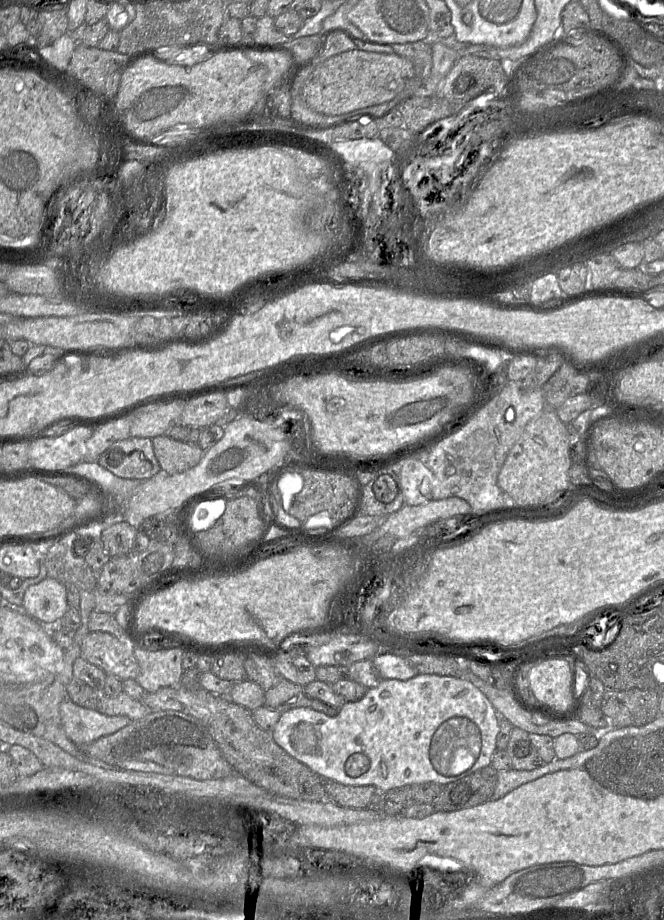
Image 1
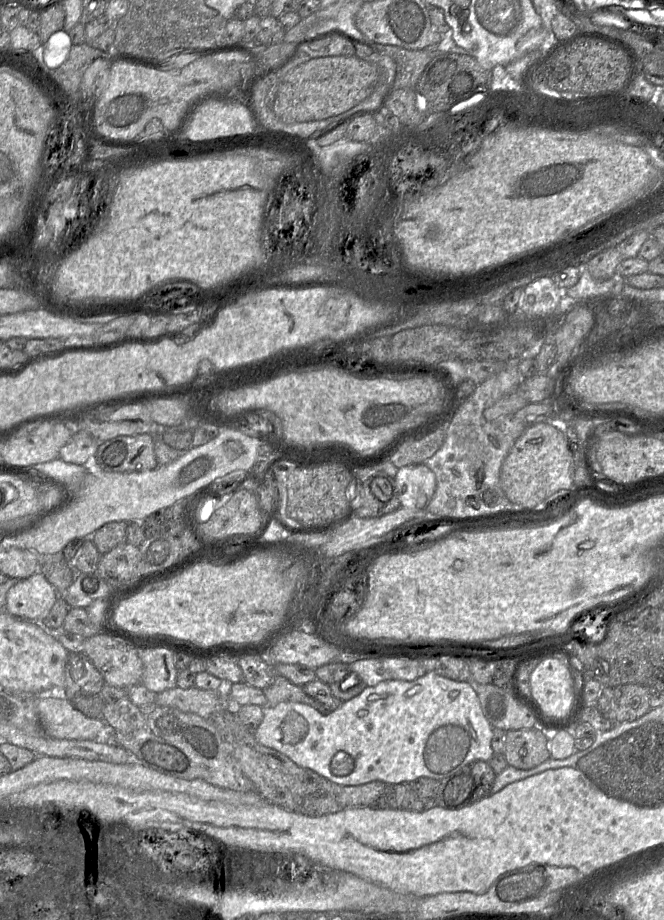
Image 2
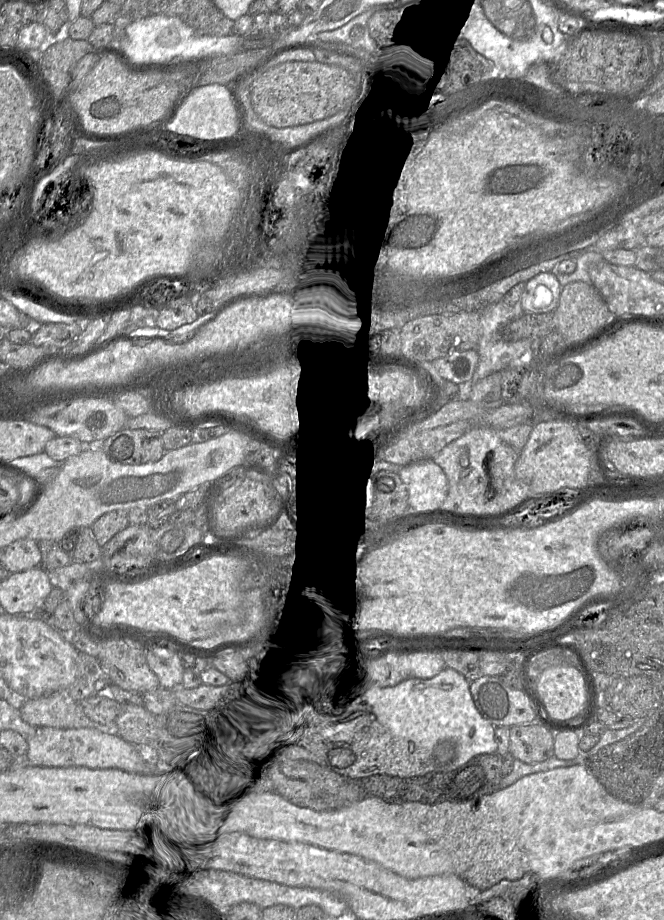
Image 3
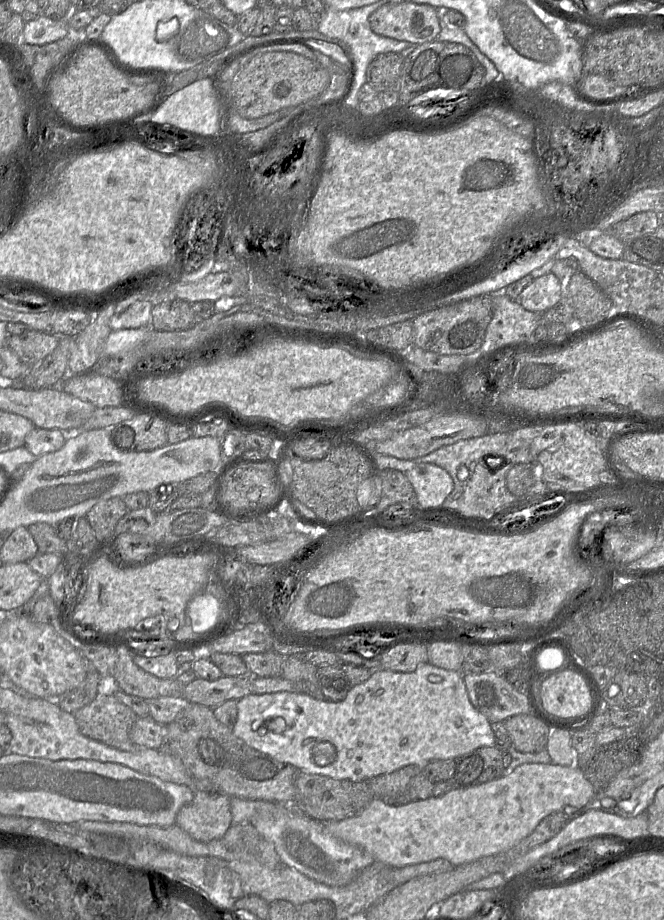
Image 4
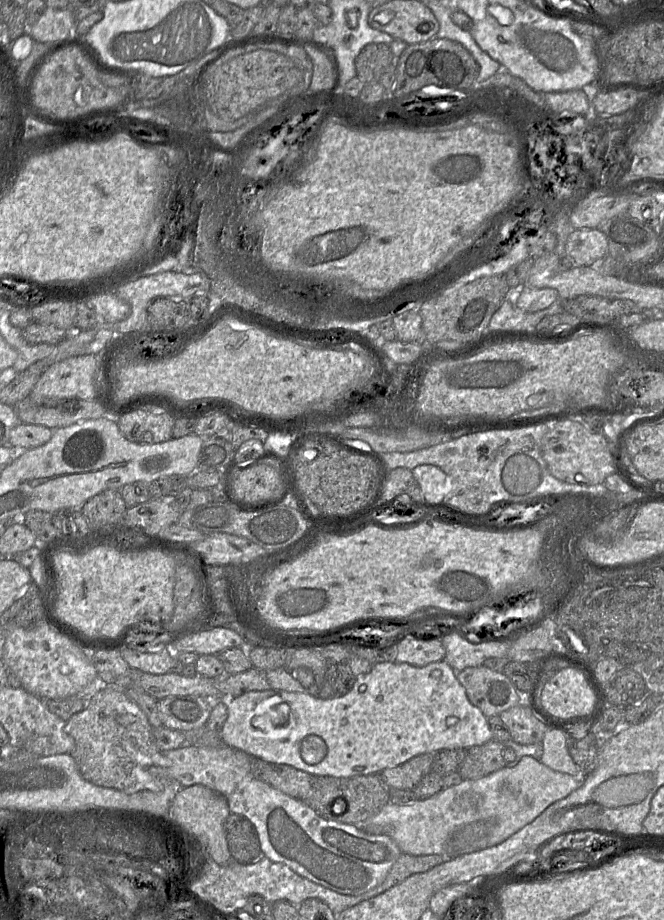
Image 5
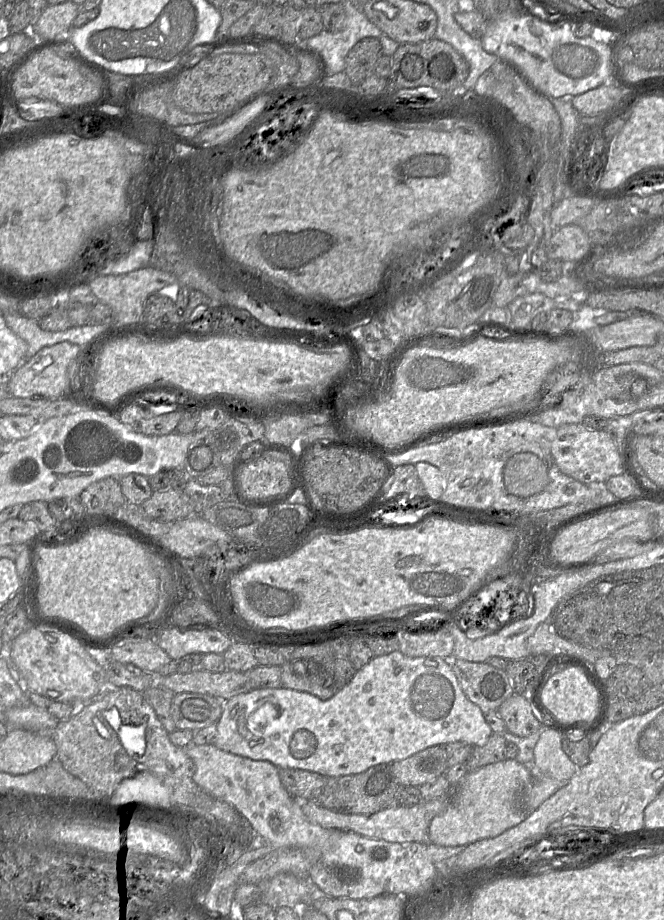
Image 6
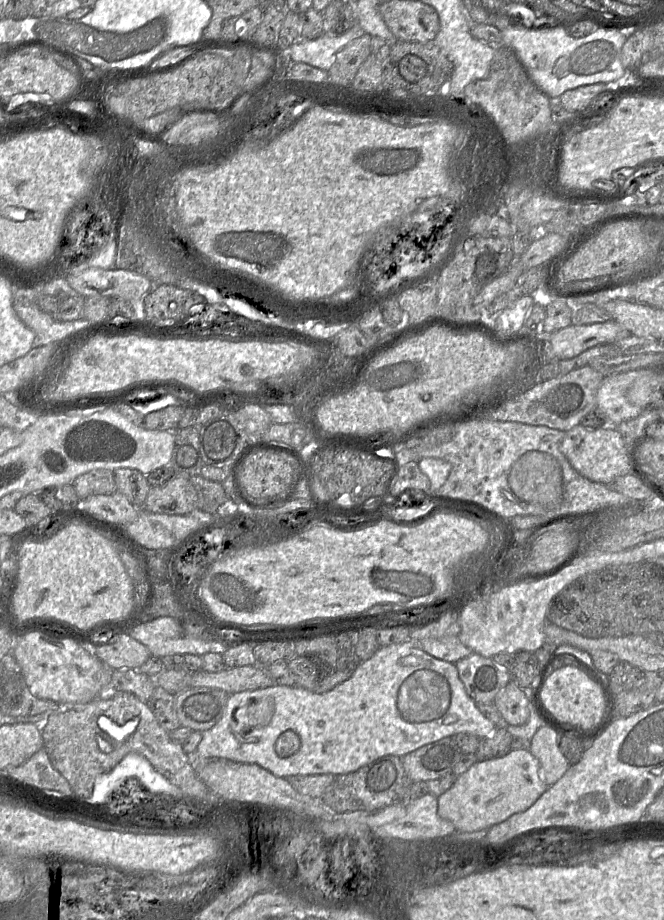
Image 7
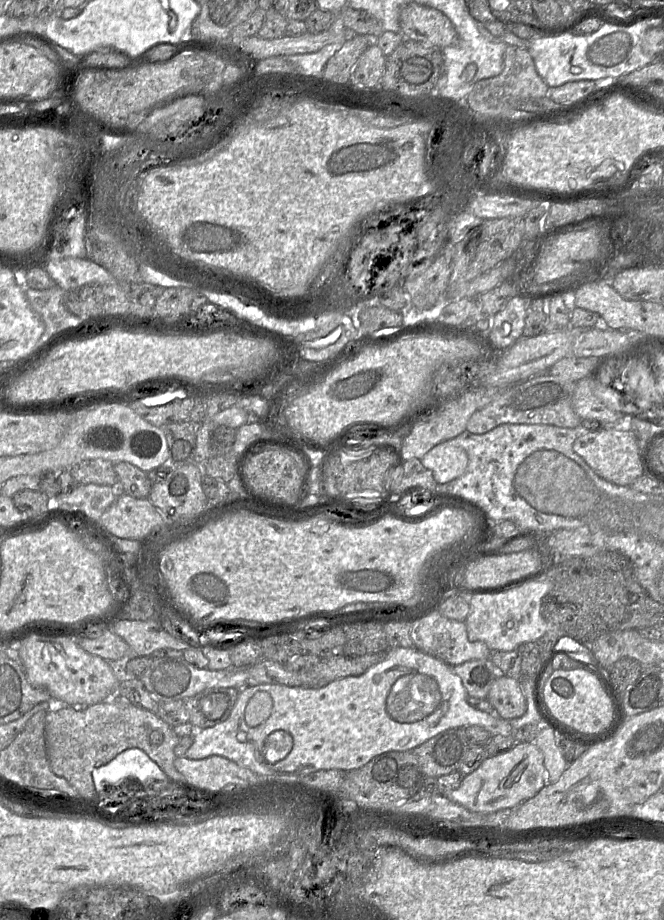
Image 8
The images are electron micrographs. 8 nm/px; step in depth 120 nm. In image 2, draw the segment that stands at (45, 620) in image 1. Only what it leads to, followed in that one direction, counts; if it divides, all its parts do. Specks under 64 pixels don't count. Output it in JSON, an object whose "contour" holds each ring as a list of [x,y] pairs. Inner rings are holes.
{"contour":[[[38,557],[38,571],[36,571],[32,576],[18,581],[14,586],[12,586],[6,595],[5,611],[17,618],[32,621],[32,622],[43,622],[43,618],[51,610],[55,602],[58,600],[59,596],[55,588],[46,579],[46,577],[39,571],[39,557]]]}

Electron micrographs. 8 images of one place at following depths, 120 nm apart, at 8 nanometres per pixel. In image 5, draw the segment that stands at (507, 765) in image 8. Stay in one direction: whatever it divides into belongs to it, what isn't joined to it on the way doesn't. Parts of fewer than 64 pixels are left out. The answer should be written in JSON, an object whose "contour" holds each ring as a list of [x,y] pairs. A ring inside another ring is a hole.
{"contour":[[[524,756],[513,768],[503,767],[478,779],[463,780],[457,785],[443,788],[432,797],[418,799],[406,805],[387,803],[377,814],[360,826],[367,832],[388,835],[403,854],[414,856],[447,854],[457,857],[502,843],[531,823],[551,804],[567,797],[582,784],[582,777],[554,771],[533,757]]]}

